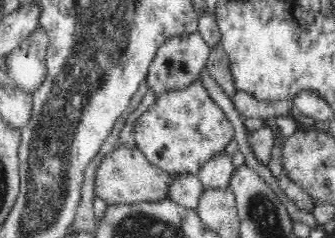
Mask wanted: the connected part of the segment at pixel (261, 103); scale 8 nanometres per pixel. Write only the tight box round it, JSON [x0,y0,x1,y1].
[231,91,295,119]

